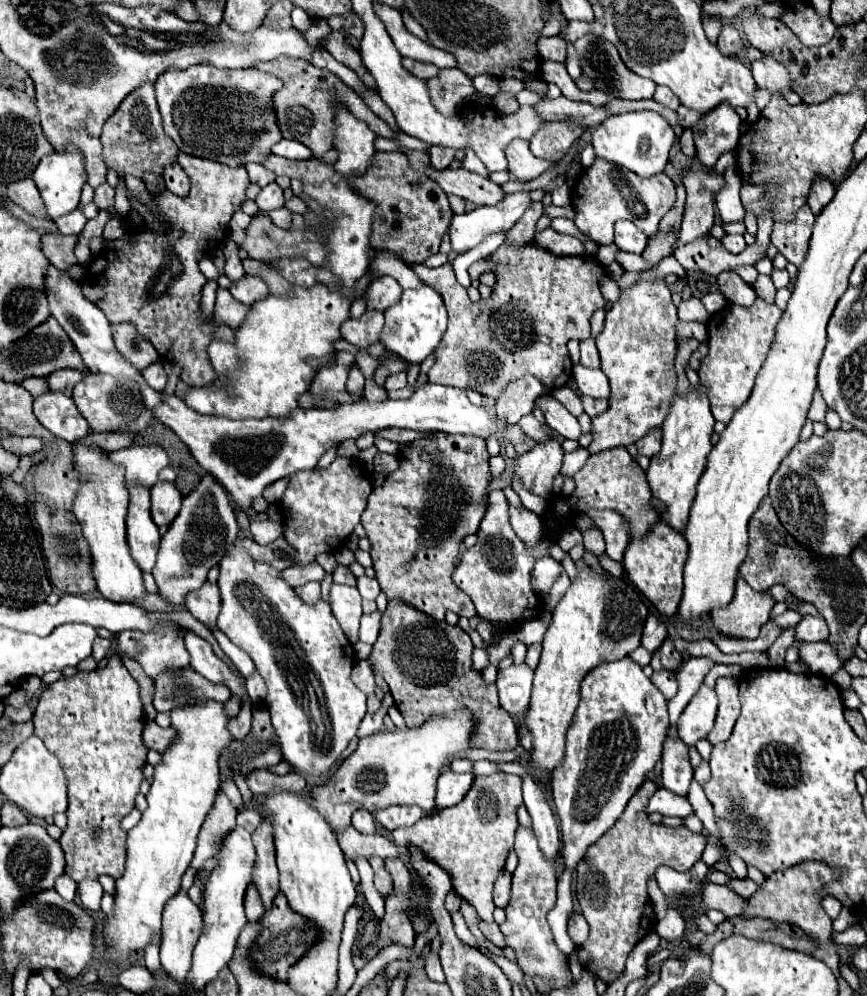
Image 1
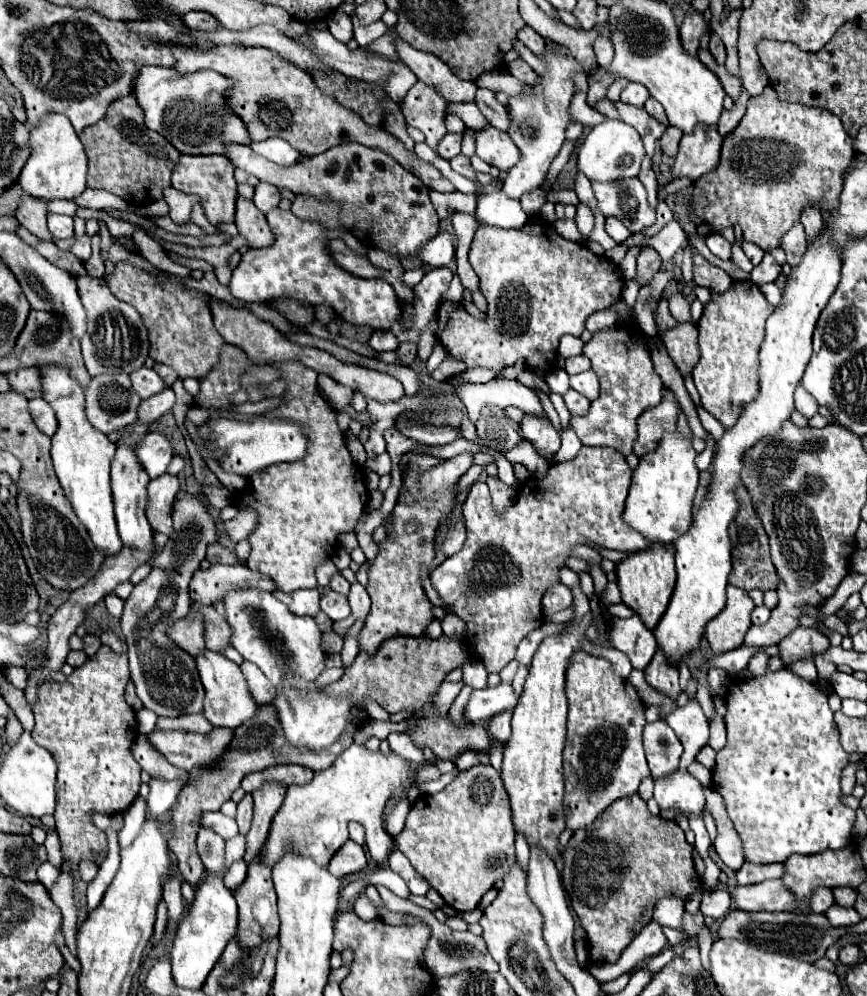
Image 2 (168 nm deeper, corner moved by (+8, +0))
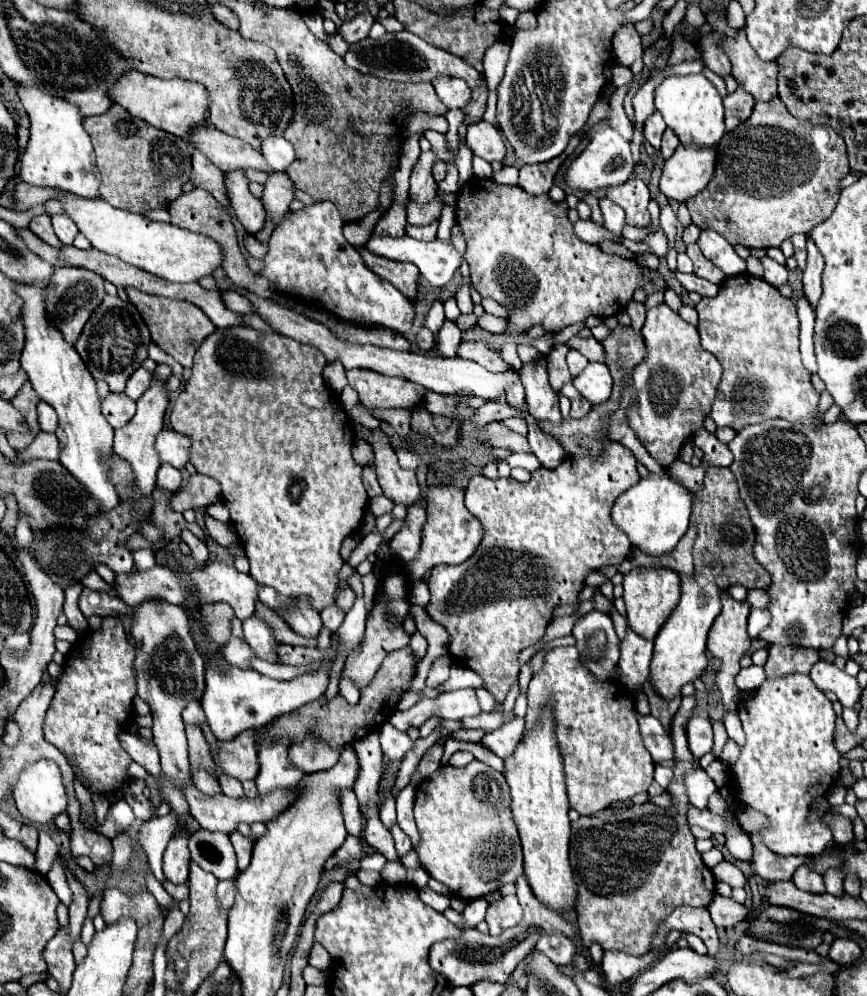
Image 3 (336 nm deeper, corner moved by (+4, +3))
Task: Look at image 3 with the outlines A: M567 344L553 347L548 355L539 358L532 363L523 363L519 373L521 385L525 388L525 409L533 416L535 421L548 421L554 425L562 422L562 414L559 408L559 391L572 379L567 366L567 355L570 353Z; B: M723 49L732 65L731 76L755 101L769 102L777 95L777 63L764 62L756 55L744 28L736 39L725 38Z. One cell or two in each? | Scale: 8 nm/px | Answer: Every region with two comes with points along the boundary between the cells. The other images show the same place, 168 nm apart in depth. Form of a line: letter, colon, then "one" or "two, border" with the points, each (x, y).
A: two, border (543, 357), (546, 363), (548, 383), (558, 393)
B: one

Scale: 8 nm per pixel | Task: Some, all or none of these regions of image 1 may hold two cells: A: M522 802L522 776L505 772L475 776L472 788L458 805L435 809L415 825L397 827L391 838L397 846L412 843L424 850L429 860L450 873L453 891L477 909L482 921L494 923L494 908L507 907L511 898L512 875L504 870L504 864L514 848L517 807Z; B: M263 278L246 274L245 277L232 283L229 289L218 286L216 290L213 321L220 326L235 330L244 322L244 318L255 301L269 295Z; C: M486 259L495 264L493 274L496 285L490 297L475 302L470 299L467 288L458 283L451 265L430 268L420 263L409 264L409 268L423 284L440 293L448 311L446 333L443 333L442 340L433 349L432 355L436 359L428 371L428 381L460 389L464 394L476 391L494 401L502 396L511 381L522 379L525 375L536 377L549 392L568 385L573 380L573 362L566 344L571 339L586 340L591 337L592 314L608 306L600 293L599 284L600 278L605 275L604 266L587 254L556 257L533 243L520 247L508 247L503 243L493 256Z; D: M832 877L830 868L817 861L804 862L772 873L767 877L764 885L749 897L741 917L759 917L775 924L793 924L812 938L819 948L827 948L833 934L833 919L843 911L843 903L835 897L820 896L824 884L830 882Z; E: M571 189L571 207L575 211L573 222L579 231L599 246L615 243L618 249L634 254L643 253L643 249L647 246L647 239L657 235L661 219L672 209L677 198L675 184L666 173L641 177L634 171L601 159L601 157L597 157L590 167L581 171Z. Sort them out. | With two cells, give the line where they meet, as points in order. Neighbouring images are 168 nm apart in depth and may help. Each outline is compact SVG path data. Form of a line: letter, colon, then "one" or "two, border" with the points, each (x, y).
A: two, border (503, 869), (495, 878), (492, 888), (492, 900), (496, 906)
B: two, border (229, 289), (229, 292), (237, 300), (251, 305)
C: one
D: two, border (821, 898), (821, 908), (832, 920)
E: two, border (648, 237), (633, 222), (627, 219), (620, 219), (614, 225), (614, 242)

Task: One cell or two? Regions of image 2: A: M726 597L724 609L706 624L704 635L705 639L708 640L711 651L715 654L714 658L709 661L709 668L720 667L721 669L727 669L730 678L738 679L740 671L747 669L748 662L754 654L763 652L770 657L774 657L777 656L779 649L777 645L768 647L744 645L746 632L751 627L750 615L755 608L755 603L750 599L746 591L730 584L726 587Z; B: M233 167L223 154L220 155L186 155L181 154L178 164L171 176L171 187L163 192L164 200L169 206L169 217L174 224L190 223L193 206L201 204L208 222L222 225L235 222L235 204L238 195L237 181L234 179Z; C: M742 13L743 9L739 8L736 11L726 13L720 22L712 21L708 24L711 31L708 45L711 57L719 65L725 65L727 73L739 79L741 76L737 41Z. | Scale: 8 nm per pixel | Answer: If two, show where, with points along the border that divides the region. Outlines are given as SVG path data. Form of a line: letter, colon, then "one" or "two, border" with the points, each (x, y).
A: two, border (742, 644), (728, 651), (715, 655)
B: two, border (171, 187), (186, 193), (195, 194), (201, 203)
C: two, border (711, 33), (713, 32), (724, 46), (726, 54), (725, 64)

